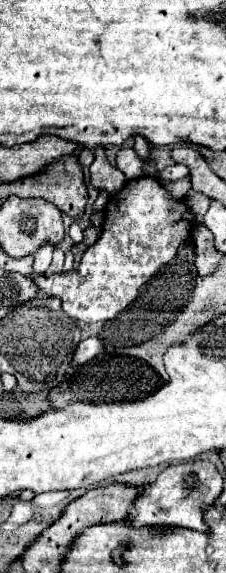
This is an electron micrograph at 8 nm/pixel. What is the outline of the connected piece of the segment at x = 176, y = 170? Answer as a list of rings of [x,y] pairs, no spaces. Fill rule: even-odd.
[[[175,164],[175,166],[169,166],[163,172],[159,172],[159,176],[167,178],[167,180],[179,180],[179,178],[189,176],[189,168],[183,166],[183,164]]]

